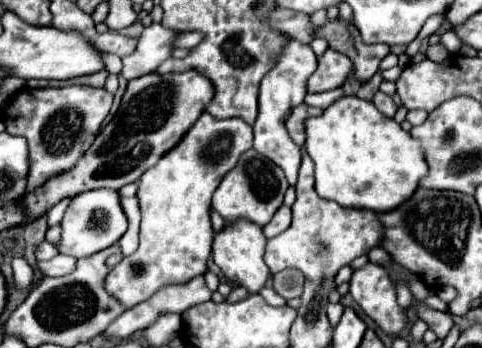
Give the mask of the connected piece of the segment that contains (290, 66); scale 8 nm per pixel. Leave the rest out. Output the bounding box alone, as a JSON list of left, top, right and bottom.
[254,42,316,186]

